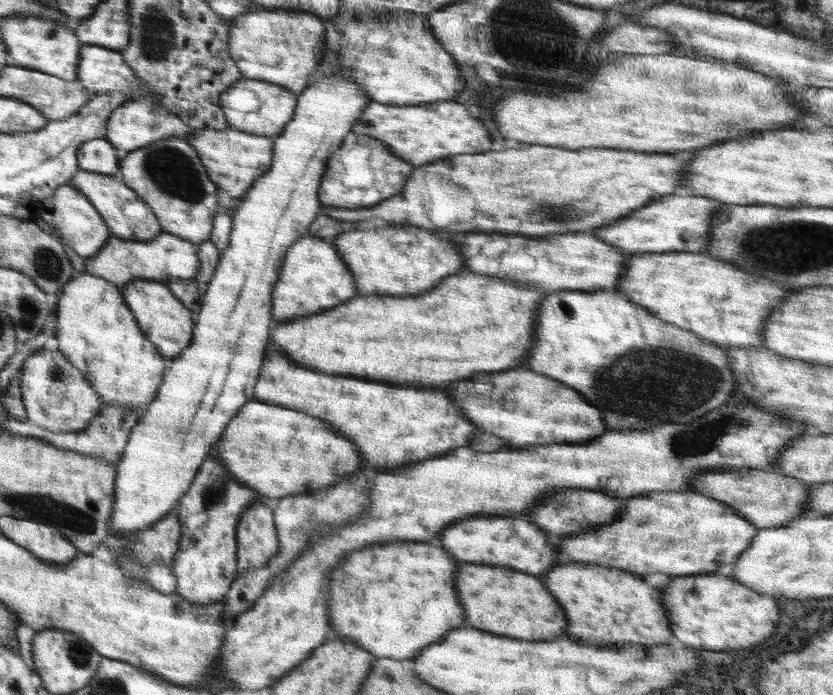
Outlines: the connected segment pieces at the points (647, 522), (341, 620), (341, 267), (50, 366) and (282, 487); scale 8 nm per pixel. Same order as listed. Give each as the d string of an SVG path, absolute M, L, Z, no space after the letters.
M694 491L687 492L650 492L648 495L628 498L624 512L618 520L598 526L588 532L572 534L562 542L556 542L560 552L558 564L586 563L598 564L604 567L618 568L636 574L652 574L664 572L672 576L690 576L690 574L712 573L720 565L734 562L734 558L744 552L759 528L744 519L734 507L715 500L714 497L704 496Z
M432 540L432 542L418 542L418 544L376 544L374 548L364 548L364 552L352 552L342 564L338 564L330 576L328 576L328 584L330 584L330 608L328 608L328 615L330 615L330 625L332 631L330 637L344 637L348 641L352 641L354 645L366 649L377 658L392 658L400 661L412 660L418 656L422 648L440 642L440 636L444 638L450 630L460 628L464 624L464 608L456 602L456 588L454 588L454 578L456 578L456 560L452 558L452 554L448 554L440 540Z
M306 234L288 250L284 261L278 282L274 284L271 330L278 323L323 313L358 296L354 275L332 242Z
M44 348L26 358L20 376L22 402L27 420L52 432L80 432L105 406L98 391L94 391L87 374L75 368L60 351Z
M256 399L246 402L236 412L236 416L226 424L220 440L210 446L208 455L216 455L236 481L254 489L272 503L286 496L298 496L306 492L312 494L320 492L320 488L326 490L342 482L344 476L352 476L369 468L360 449L350 439L334 430L334 425L330 425L328 421L311 417L296 409L282 408L282 405L268 404Z

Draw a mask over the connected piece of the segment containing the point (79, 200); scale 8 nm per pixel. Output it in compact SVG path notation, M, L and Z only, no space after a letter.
M70 182L58 187L55 193L45 200L38 216L60 233L58 240L61 243L68 245L72 251L85 260L97 256L99 252L106 248L106 244L112 238L102 215L90 203L90 199L84 193L78 191L78 187L74 187Z

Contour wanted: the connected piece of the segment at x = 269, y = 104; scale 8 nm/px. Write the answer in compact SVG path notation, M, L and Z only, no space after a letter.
M244 78L240 82L234 82L226 92L220 96L220 109L226 115L228 126L242 132L254 133L258 136L276 137L284 132L286 124L292 120L297 105L297 95L279 84L267 83L263 80Z

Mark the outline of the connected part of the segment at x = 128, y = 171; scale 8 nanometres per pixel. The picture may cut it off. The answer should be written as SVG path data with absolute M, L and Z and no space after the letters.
M166 138L166 140L156 140L154 143L146 144L145 147L130 151L123 159L120 159L120 169L118 177L125 181L130 188L137 192L138 196L150 205L164 233L180 236L184 240L193 242L196 246L209 241L213 230L213 222L220 211L218 205L218 185L210 181L206 167L202 166L202 161L198 157L198 151L184 138Z

